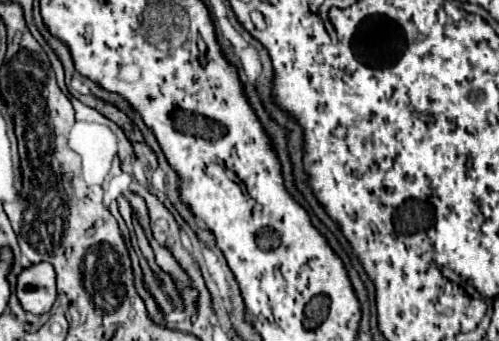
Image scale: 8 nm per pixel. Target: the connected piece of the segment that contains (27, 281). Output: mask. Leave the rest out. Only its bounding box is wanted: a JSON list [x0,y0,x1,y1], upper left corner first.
[16,263,56,313]

